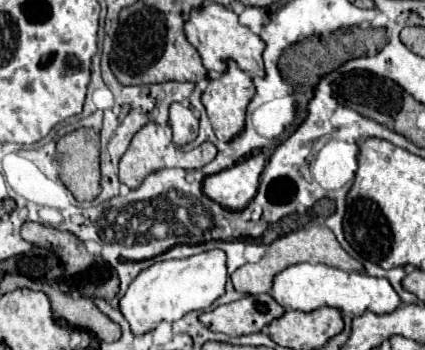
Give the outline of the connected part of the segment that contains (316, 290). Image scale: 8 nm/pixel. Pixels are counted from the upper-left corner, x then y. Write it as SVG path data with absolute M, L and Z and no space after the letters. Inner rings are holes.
M299 263L299 265L287 267L275 277L271 295L287 311L293 309L293 311L305 311L305 313L311 313L321 307L335 307L339 311L347 311L357 317L357 315L363 315L365 311L385 315L401 307L401 297L395 293L395 289L387 279L377 279L355 271L341 271L319 263Z

